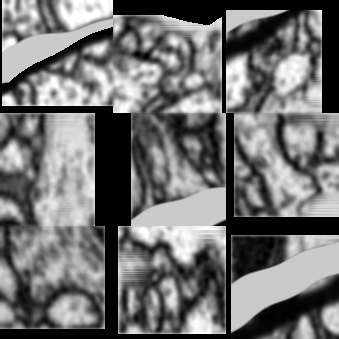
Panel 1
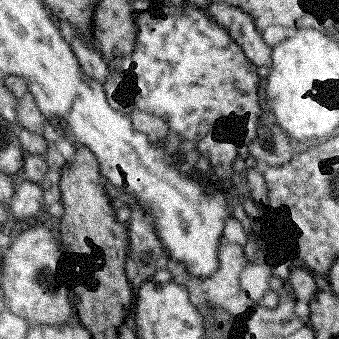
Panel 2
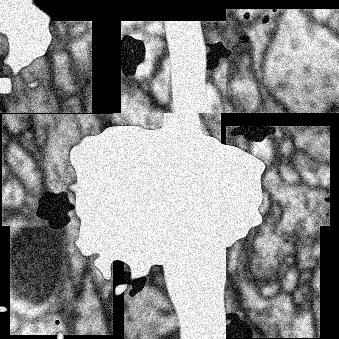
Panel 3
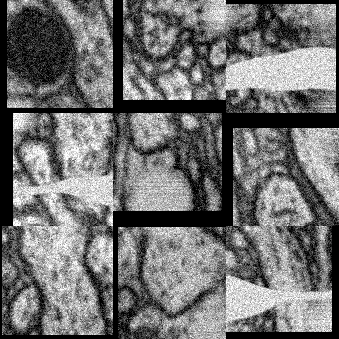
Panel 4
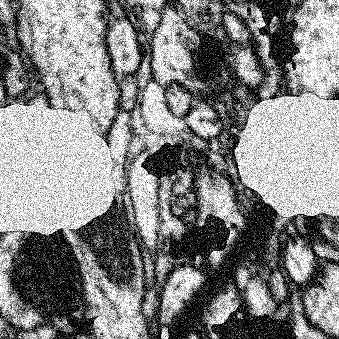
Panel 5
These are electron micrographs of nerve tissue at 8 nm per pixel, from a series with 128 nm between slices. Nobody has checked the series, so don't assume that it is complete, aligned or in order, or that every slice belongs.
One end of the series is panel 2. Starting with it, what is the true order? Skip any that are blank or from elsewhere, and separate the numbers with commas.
2, 1, 3, 4, 5

